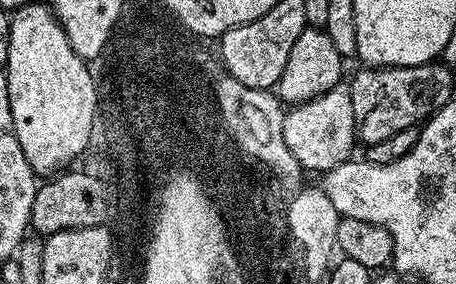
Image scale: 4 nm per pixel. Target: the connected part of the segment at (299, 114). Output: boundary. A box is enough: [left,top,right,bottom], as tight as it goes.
[283,82,358,173]

